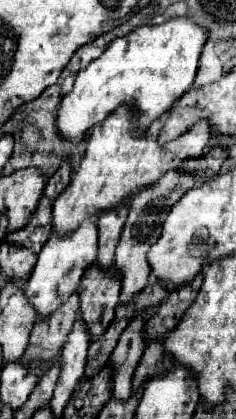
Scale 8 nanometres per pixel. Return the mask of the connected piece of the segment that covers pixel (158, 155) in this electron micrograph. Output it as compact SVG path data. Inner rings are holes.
M119 107L111 117L107 117L101 125L97 125L87 141L87 151L83 161L73 175L69 187L55 199L53 205L53 221L51 227L59 237L67 237L79 229L79 225L87 217L101 215L103 211L115 209L127 203L135 193L145 189L147 185L157 183L167 171L177 169L185 159L197 159L205 155L205 149L213 137L207 121L199 121L191 133L169 141L167 145L159 145L157 141L149 141L147 135L137 137L133 133L133 113L129 107Z

